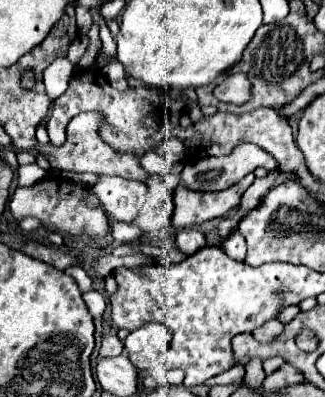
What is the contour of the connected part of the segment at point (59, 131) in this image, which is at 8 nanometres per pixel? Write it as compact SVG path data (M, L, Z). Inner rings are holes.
M84 70L70 80L68 90L54 102L54 110L52 110L52 116L46 124L46 128L48 128L50 142L54 146L62 146L66 124L80 112L96 110L96 112L104 114L104 118L106 118L106 124L100 128L100 136L116 152L142 156L146 152L158 150L158 146L166 138L172 136L172 128L180 126L180 116L184 112L184 106L186 106L184 98L176 98L176 102L166 100L164 94L156 88L136 86L126 92L118 92L108 84L106 76L100 74L98 70Z

